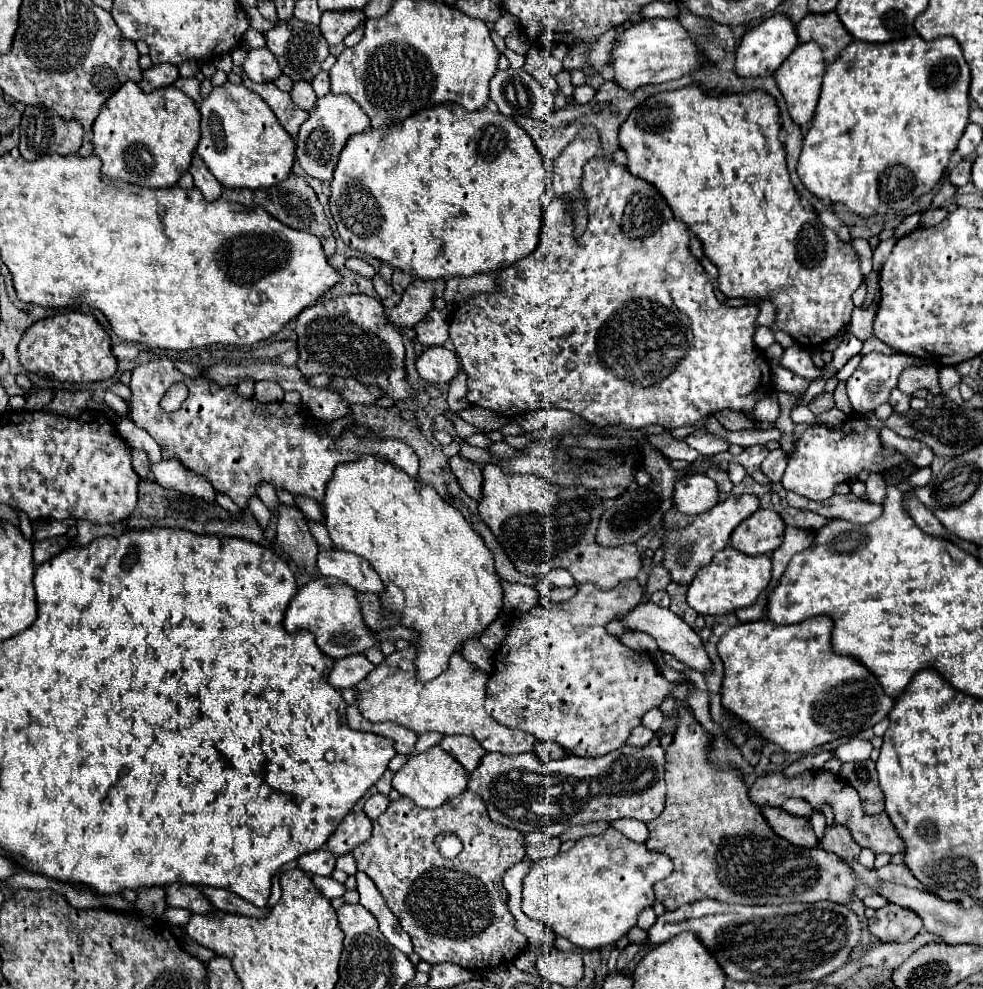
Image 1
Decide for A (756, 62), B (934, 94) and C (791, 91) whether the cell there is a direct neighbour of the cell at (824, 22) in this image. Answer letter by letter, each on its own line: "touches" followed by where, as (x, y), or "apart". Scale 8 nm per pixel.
A: touches (796, 34)
B: touches (840, 53)
C: touches (819, 47)

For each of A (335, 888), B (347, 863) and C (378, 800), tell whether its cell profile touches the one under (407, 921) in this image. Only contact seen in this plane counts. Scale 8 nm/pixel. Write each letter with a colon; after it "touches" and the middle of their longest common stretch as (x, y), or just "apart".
A: apart
B: touches (355, 861)
C: touches (382, 813)

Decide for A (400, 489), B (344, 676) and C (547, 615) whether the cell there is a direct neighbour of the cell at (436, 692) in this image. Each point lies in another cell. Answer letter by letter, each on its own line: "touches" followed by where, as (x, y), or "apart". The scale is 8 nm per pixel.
A: touches (435, 676)
B: touches (366, 677)
C: touches (497, 720)

